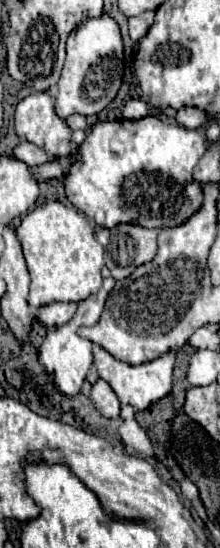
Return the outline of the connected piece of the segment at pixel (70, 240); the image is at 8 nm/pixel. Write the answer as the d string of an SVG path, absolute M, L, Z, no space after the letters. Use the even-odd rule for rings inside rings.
M47 202L29 212L21 224L17 226L17 238L23 246L25 262L31 276L31 292L29 292L29 306L33 310L53 304L53 302L83 302L101 286L101 268L103 268L103 246L95 240L95 232L89 224L87 216L73 206L65 206L61 202Z

